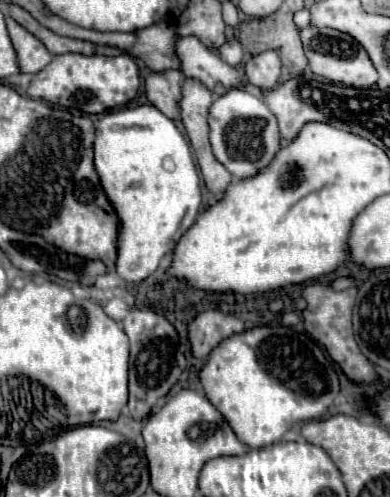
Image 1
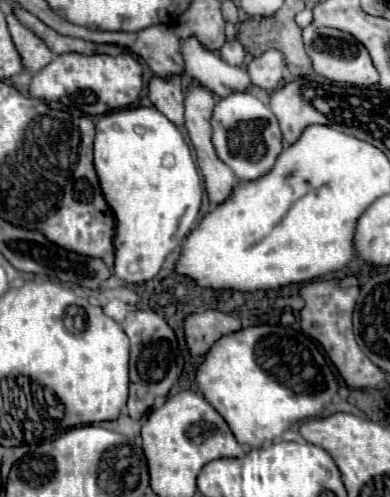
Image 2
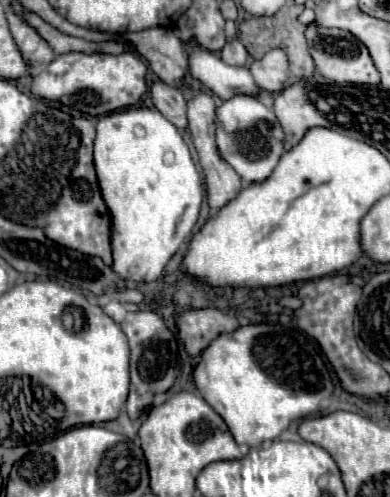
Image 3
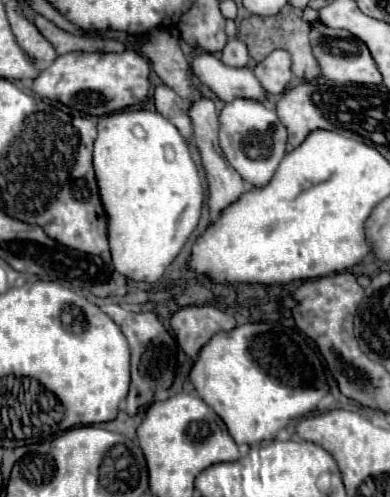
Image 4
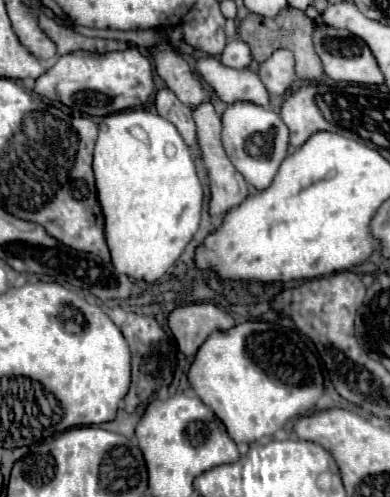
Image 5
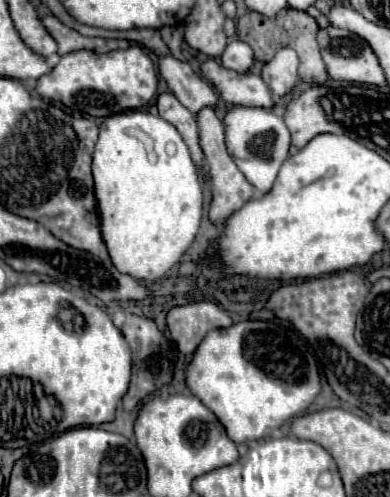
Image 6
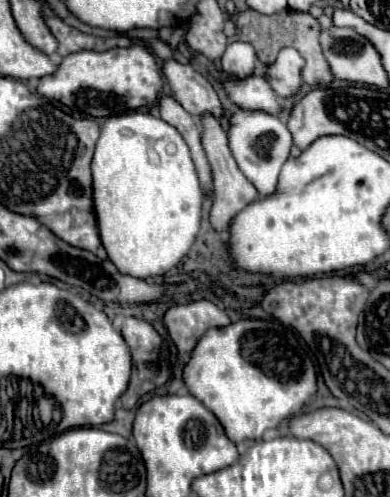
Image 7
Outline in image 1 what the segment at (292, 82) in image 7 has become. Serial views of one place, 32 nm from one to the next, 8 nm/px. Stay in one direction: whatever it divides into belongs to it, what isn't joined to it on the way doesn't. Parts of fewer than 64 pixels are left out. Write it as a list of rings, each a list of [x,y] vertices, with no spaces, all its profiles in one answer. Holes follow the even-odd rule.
[[[266,50],[252,56],[244,66],[246,78],[258,88],[274,88],[282,76],[282,64],[276,52]]]

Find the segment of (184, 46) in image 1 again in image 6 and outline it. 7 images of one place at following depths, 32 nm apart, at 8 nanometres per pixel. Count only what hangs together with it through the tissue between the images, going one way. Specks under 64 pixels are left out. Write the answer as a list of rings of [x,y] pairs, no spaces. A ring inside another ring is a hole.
[[[208,58],[200,66],[204,78],[220,92],[228,104],[272,108],[272,94],[264,80],[252,72],[234,72],[224,68],[218,60]]]

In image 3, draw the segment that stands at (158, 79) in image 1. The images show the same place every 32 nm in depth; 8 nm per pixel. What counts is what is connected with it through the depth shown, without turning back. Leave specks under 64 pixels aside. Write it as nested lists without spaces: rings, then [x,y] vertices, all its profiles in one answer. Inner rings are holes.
[[[156,80],[150,86],[150,98],[158,112],[162,112],[180,130],[186,130],[186,126],[188,126],[186,96],[182,94],[182,90],[178,86],[170,86],[170,84],[164,84],[162,80]]]

